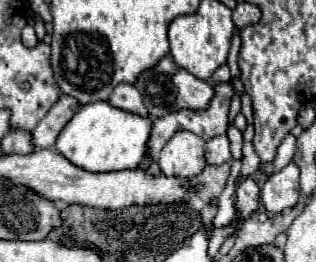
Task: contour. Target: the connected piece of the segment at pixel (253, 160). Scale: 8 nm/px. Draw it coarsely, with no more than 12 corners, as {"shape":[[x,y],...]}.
{"shape":[[253,125],[243,131],[241,173],[236,190],[243,177],[259,169],[261,159],[253,147]]}

